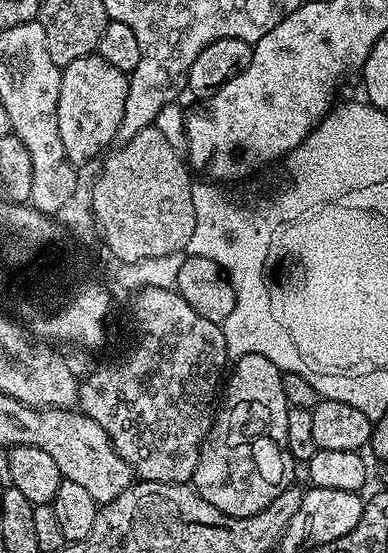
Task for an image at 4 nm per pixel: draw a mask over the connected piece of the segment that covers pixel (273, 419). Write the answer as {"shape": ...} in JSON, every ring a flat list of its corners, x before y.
{"shape":[[262,355,237,357,231,369,226,377,226,388,215,410,213,423,208,428,208,434,204,436,204,442,200,444,198,467,194,471,191,484,196,494,214,503,218,511,231,517,249,517,260,513,262,508,260,492,263,491,264,485,279,486,280,469,293,468,292,456,286,448,286,415,290,406,282,391,284,373,277,365,270,363,270,359]]}

